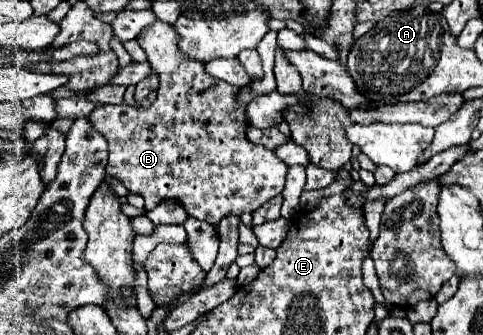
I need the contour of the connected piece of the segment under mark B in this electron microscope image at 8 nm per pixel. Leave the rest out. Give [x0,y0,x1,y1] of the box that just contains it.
[88,21,288,225]

